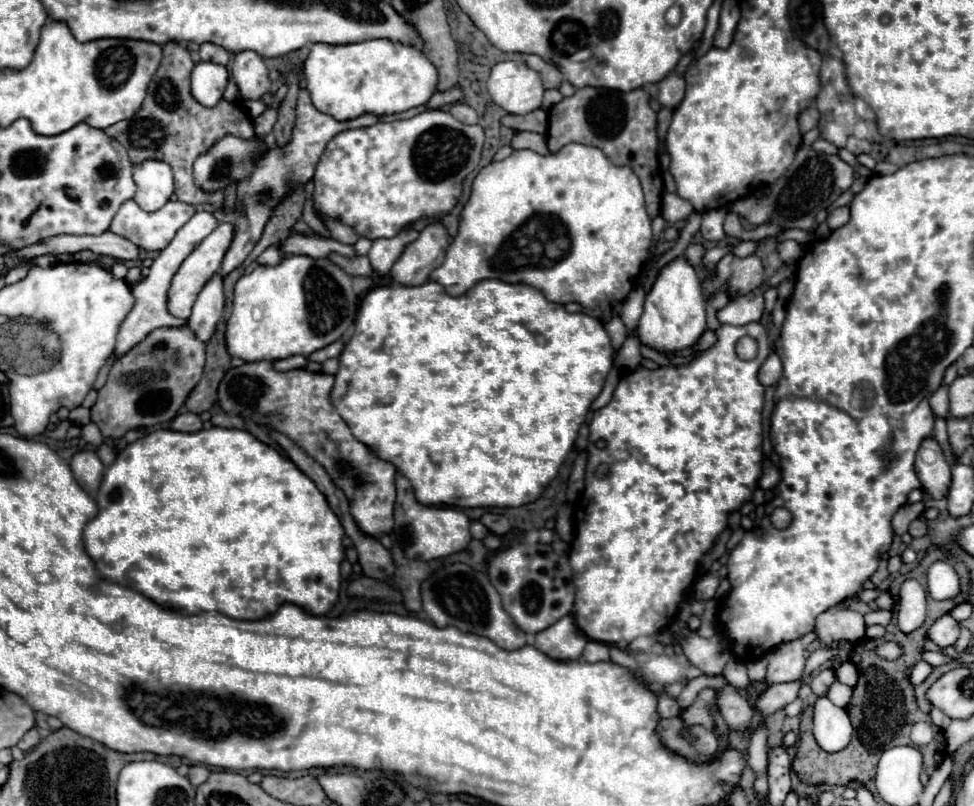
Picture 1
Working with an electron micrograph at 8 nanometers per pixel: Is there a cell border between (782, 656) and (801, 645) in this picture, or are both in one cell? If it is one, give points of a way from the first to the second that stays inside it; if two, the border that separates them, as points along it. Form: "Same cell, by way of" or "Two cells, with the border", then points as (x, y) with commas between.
Same cell, by way of (793, 654)

